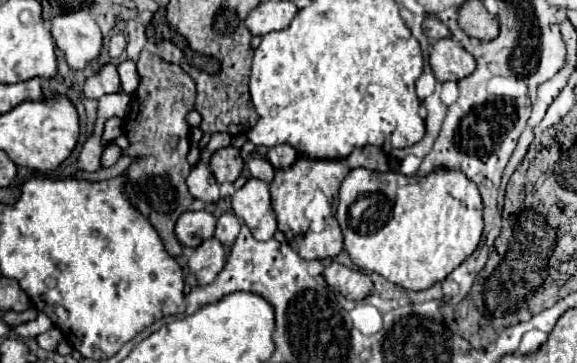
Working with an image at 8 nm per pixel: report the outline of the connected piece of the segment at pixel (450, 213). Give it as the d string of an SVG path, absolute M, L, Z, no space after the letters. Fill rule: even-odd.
M361 167L351 169L343 179L335 217L343 231L343 247L359 269L375 271L409 291L423 291L437 281L443 281L475 251L483 231L483 201L475 183L471 183L461 171L407 177L403 173L375 173Z

